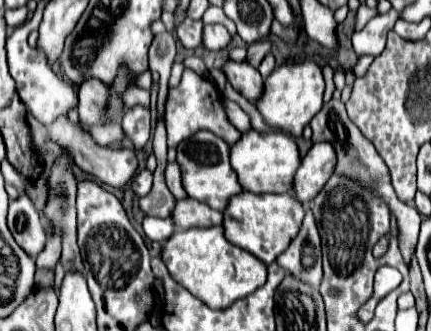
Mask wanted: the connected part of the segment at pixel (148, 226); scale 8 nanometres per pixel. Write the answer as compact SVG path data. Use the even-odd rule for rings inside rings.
M145 217L143 219L143 233L151 241L167 241L175 231L175 225L171 219L157 219L157 217Z

